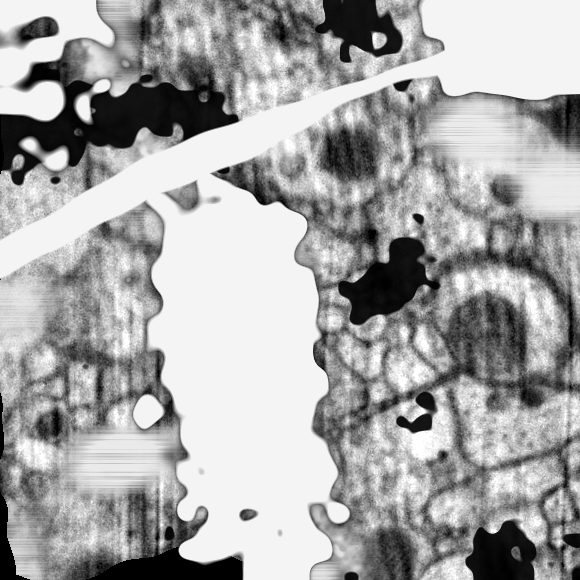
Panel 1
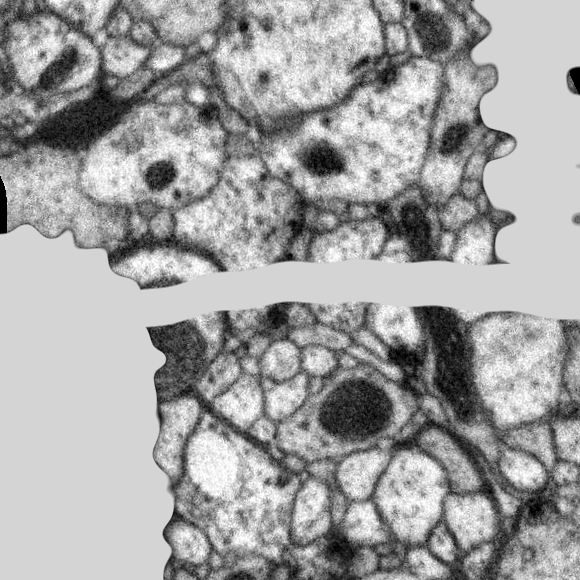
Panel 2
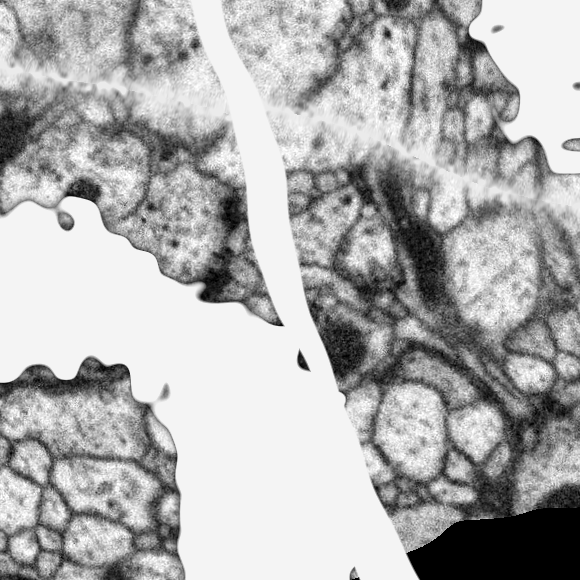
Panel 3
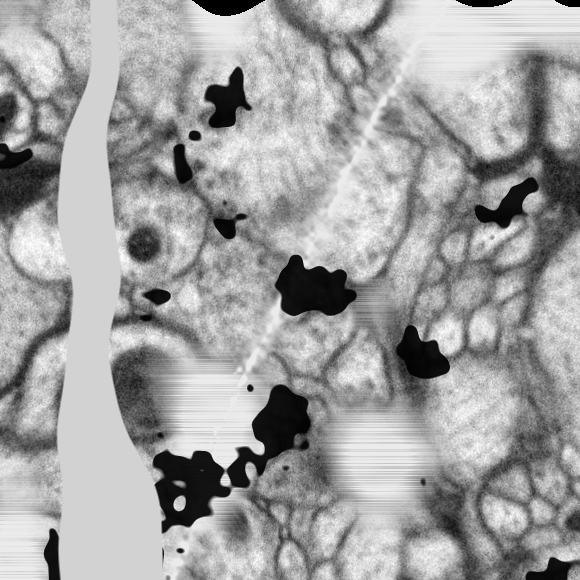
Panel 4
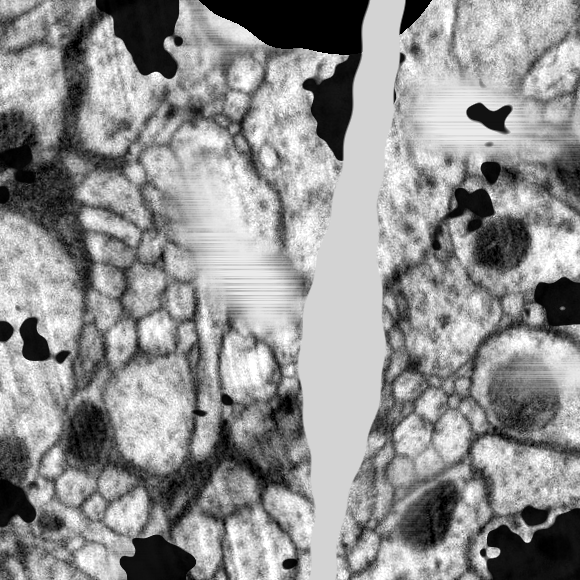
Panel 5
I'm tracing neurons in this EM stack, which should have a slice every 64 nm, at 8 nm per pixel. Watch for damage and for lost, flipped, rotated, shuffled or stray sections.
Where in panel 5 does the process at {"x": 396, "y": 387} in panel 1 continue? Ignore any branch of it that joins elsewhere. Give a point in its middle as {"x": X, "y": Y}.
{"x": 454, "y": 436}

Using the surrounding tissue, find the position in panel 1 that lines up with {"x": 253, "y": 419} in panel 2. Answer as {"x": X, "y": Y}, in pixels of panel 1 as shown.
{"x": 393, "y": 383}

